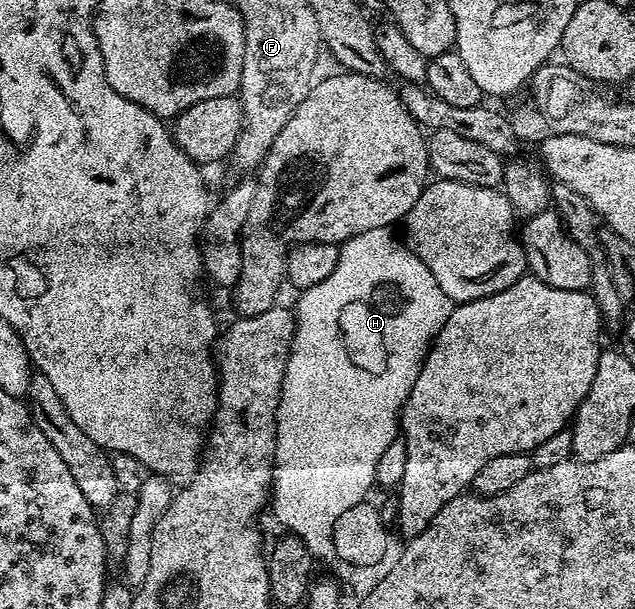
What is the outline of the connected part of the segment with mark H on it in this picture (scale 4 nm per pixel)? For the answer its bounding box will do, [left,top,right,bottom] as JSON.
[272,227,452,541]

